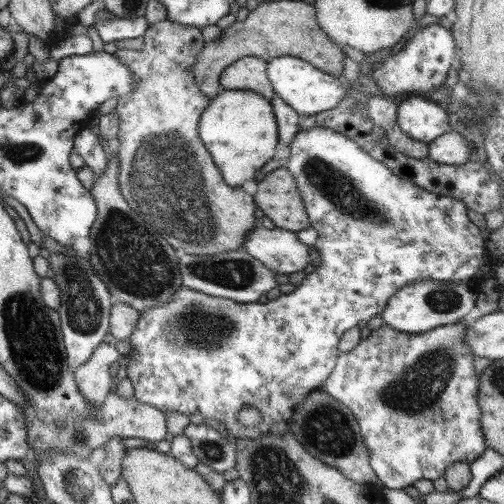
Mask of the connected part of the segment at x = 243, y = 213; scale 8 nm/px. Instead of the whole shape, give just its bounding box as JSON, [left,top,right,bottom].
[113,19,258,256]

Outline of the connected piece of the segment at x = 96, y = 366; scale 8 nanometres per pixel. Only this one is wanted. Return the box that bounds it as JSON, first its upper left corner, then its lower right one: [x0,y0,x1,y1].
[74,341,121,406]

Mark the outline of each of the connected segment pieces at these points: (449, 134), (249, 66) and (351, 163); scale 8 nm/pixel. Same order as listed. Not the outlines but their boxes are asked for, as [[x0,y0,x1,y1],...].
[[428,130,469,165],[216,57,275,102],[126,127,497,439]]

